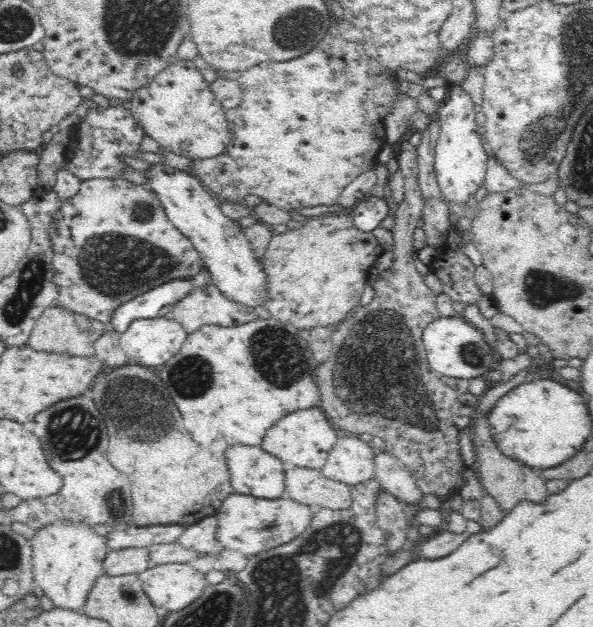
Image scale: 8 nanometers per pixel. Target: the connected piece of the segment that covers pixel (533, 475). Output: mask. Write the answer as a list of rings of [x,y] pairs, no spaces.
[[[487,416],[478,419],[474,417],[474,436],[472,443],[476,456],[473,465],[482,483],[485,494],[495,498],[505,515],[508,515],[520,500],[530,500],[530,502],[544,502],[548,498],[548,490],[544,479],[537,475],[537,471],[526,464],[517,462],[513,458],[508,458],[498,447],[491,433],[491,426]]]

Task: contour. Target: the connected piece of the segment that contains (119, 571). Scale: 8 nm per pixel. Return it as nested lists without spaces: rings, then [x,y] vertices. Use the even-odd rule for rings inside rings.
[[[124,548],[112,550],[104,560],[104,572],[108,575],[138,574],[150,568],[148,548]]]

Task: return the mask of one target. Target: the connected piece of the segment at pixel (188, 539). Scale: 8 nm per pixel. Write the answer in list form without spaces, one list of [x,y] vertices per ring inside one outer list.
[[[204,518],[202,522],[186,526],[178,544],[182,549],[188,548],[195,556],[200,552],[214,552],[214,548],[219,546],[216,537],[217,529],[216,518]]]

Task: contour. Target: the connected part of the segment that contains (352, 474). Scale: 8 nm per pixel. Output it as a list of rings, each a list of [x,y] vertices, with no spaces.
[[[342,436],[328,456],[321,474],[350,486],[359,485],[375,476],[376,449],[356,436]]]

